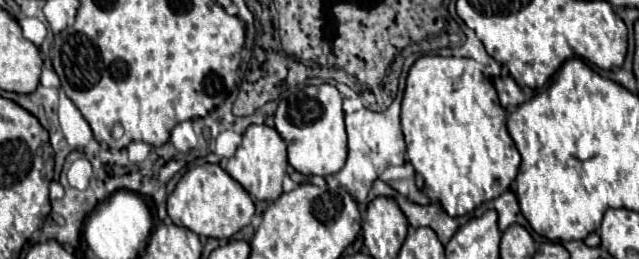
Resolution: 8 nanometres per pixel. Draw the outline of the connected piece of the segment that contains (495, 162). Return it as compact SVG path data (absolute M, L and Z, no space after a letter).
M427 55L415 61L407 75L407 87L401 103L401 125L407 143L407 157L425 179L425 187L451 217L471 213L483 201L499 197L517 177L521 155L505 127L507 113L497 99L493 83L479 71L473 59Z

